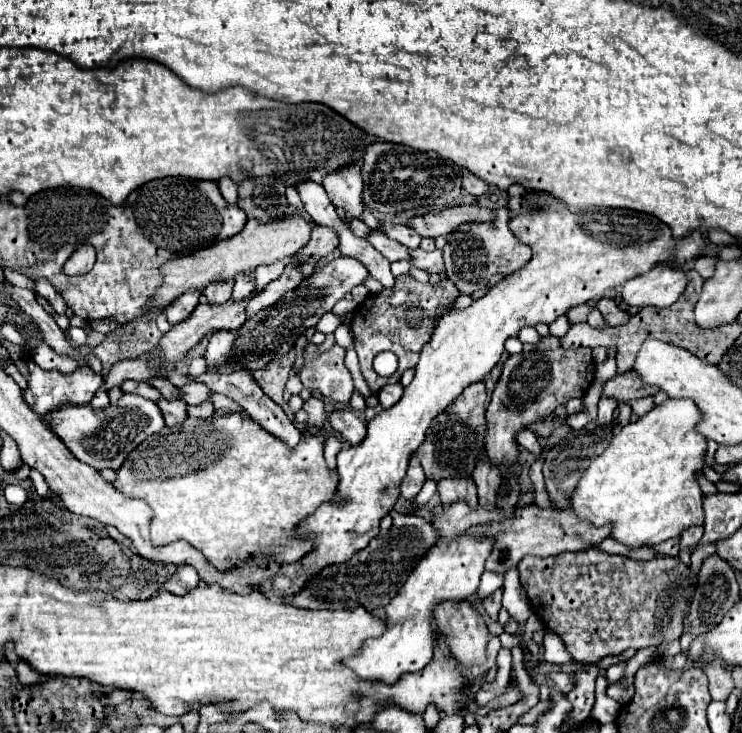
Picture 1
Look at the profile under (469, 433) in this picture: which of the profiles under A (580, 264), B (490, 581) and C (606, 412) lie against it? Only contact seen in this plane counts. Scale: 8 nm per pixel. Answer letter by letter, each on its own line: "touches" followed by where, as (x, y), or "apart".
A: touches (444, 410)
B: apart
C: apart

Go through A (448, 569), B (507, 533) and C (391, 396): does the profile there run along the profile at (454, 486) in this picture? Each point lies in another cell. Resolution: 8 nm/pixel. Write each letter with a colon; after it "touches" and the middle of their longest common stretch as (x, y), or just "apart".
A: touches (459, 500)
B: apart
C: apart

